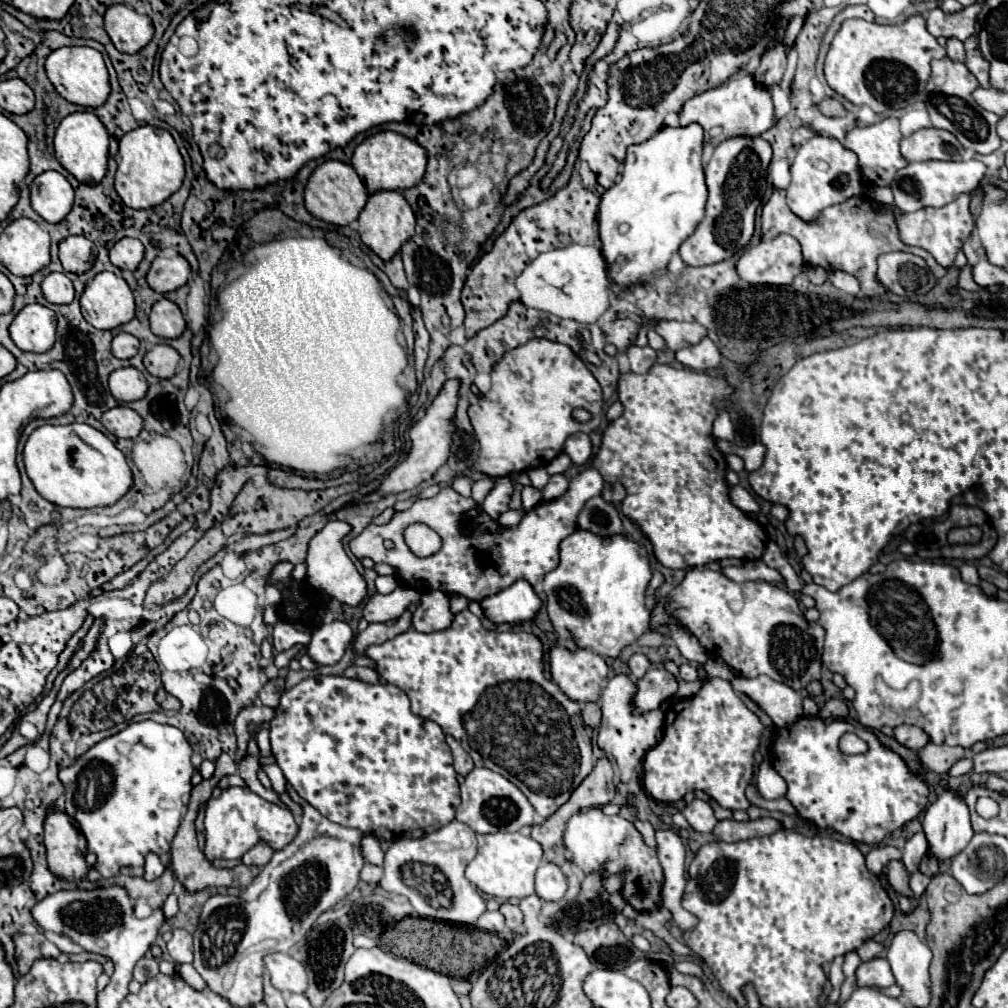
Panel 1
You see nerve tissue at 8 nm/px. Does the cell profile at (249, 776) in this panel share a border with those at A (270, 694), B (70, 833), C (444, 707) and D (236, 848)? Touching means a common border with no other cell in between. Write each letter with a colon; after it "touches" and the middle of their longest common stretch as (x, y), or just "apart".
A: apart
B: apart
C: apart
D: touches (263, 797)

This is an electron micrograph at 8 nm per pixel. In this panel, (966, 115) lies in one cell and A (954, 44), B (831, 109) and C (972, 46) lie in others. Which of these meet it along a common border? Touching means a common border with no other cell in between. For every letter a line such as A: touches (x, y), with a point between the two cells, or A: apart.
A: touches (954, 59)
B: apart
C: touches (971, 72)

